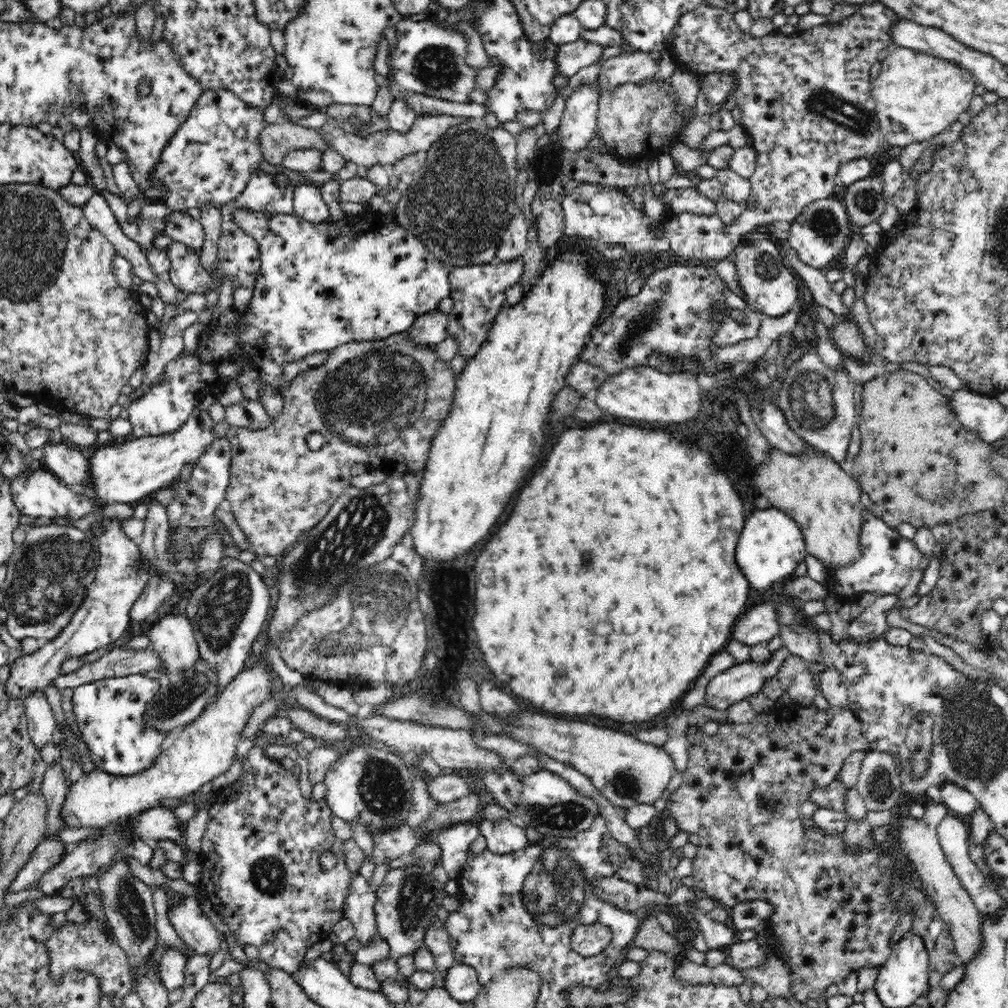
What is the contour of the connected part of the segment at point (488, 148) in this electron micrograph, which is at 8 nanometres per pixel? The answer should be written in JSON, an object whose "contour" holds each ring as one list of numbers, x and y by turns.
{"contour":[[466,119,450,126,426,151,427,158,419,171,409,179,410,187,398,203,398,209,384,217,402,225,435,252,435,255,453,267,472,266,494,262,499,240,512,216,516,214,514,195,518,171,516,170,517,136,502,126,489,128,482,120]]}

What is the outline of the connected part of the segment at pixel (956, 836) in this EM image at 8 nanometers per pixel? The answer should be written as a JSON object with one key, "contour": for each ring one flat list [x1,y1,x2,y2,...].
{"contour":[[953,813,938,826,938,841,942,851,946,854,948,863,954,870,960,885,964,888,964,891,974,901,975,907,979,910,979,913,983,916,998,920,1006,908,1006,903,997,893,997,890,990,885,989,878,983,874,983,870,971,860,968,853,968,836,970,834,969,824,967,819,963,819,961,816,956,816]]}

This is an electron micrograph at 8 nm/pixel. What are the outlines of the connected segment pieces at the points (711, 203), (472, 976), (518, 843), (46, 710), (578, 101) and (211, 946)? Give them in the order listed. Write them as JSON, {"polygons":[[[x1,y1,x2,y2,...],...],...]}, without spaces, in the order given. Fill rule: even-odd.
{"polygons":[[[694,187,669,191,665,199,666,206,673,206,673,211,676,213,684,211,700,216,718,215,716,201,704,196]],[[457,963,445,974,445,989,460,1002,473,1002,481,989,474,968]],[[514,820,481,822,480,836,484,838,486,849,496,855,508,855,527,847,526,834,522,827,514,824]],[[34,692,24,698,27,714,27,729,38,751,52,743,55,732,54,714,42,692]],[[598,77,590,83,576,86,567,96,566,110,558,126,563,143,562,150,579,151,597,135,598,109,600,102]],[[185,897,180,906,170,907,168,918,192,954,212,959,220,952,220,932,200,907,198,898]]]}

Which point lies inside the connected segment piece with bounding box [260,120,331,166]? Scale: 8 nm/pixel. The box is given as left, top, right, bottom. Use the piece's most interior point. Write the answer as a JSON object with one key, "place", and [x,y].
{"place":[277,140]}

